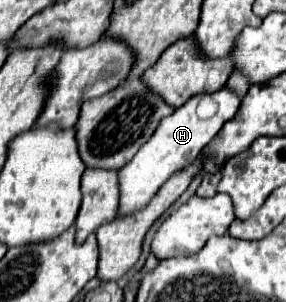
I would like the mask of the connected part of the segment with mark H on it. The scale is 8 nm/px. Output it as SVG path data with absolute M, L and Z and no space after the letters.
M222 88L212 94L198 94L192 96L184 106L176 108L176 112L170 118L164 118L142 150L134 156L132 162L128 162L120 170L120 212L136 212L150 202L150 198L158 192L158 188L178 170L182 170L186 164L194 162L202 148L220 132L220 128L232 120L240 108L242 98L234 94L230 88Z

